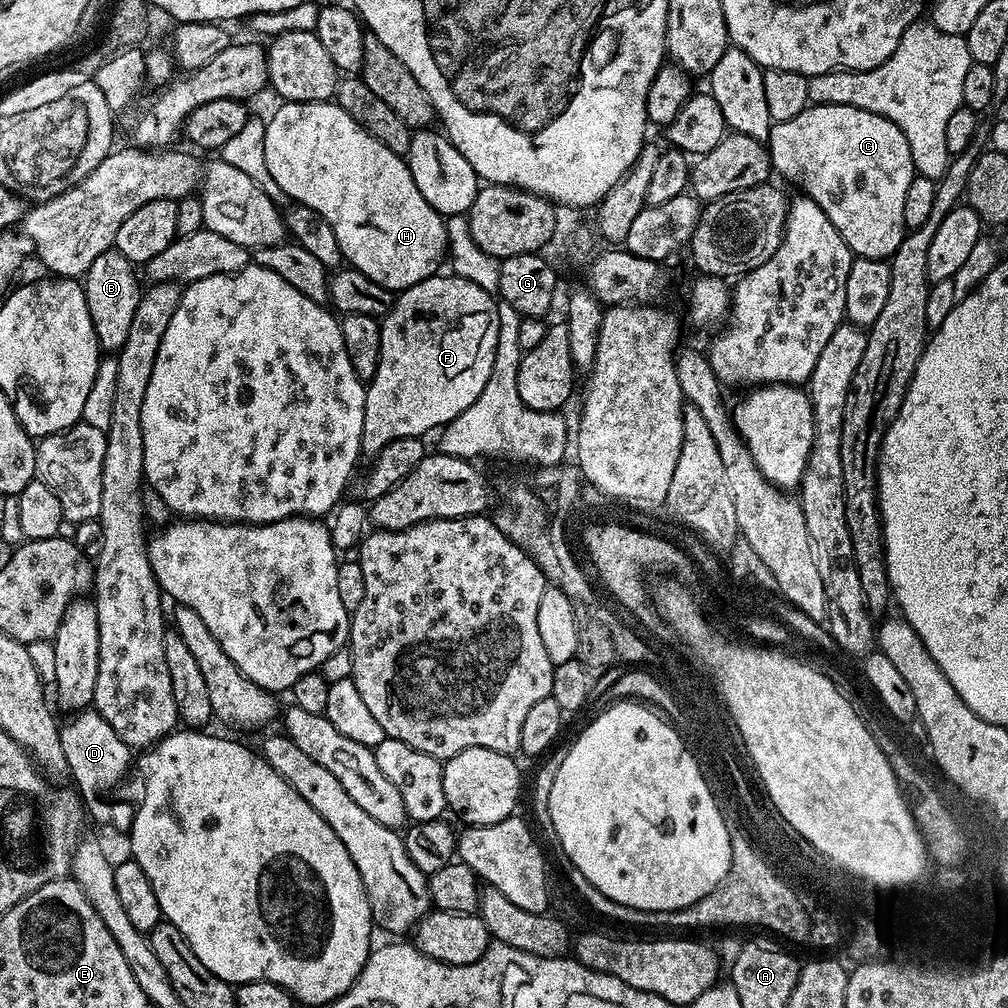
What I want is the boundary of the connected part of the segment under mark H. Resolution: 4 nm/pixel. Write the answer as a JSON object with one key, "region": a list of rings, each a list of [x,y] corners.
{"region":[[[284,102],[279,106],[281,108],[272,117],[267,117],[266,120],[266,167],[270,169],[270,178],[274,178],[274,182],[280,188],[281,193],[285,197],[288,195],[290,199],[297,200],[300,204],[305,204],[308,207],[305,209],[311,210],[315,215],[325,219],[337,238],[343,259],[351,267],[356,268],[362,274],[366,274],[366,278],[378,282],[378,286],[386,286],[393,294],[399,294],[405,288],[437,275],[441,271],[440,263],[443,265],[446,260],[448,225],[445,217],[436,212],[434,206],[430,206],[430,202],[426,202],[426,198],[422,198],[418,186],[414,186],[414,178],[408,169],[407,159],[394,154],[394,150],[382,146],[382,142],[378,142],[378,138],[374,138],[365,128],[358,126],[358,122],[354,122],[354,118],[350,118],[350,114],[346,114],[346,110],[342,110],[335,102],[322,104],[289,104]]]}

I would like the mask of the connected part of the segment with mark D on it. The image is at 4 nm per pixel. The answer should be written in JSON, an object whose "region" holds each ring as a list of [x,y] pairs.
{"region":[[[85,710],[69,715],[67,719],[68,721],[63,721],[60,729],[62,750],[68,763],[67,775],[72,776],[73,782],[76,783],[75,791],[82,797],[87,815],[89,812],[98,823],[109,824],[112,828],[131,829],[133,805],[128,805],[124,800],[103,800],[100,795],[110,791],[127,774],[132,756],[134,760],[133,749],[129,748],[126,742],[122,742],[118,734],[114,734],[114,726],[110,726],[110,722],[106,722],[100,712]]]}

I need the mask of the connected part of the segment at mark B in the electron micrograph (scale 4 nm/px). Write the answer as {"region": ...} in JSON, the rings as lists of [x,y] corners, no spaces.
{"region":[[[109,250],[98,254],[98,258],[90,262],[82,277],[90,319],[100,347],[105,353],[119,353],[120,347],[126,342],[126,334],[130,334],[130,322],[134,318],[134,310],[138,310],[142,295],[142,284],[136,281],[136,272],[137,269],[122,253]]]}

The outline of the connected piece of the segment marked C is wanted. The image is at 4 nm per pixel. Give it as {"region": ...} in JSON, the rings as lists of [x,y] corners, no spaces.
{"region":[[[812,104],[804,108],[802,114],[794,114],[794,118],[790,118],[786,122],[781,124],[773,123],[772,131],[768,134],[766,147],[768,149],[768,157],[772,159],[773,169],[777,173],[781,172],[790,183],[797,184],[800,187],[797,189],[803,195],[809,196],[814,202],[818,202],[818,206],[822,206],[822,210],[826,210],[826,218],[830,218],[830,222],[834,222],[834,230],[838,230],[838,234],[842,234],[846,246],[850,246],[853,257],[888,260],[896,253],[898,246],[904,241],[906,235],[902,209],[906,202],[906,190],[910,187],[910,182],[914,175],[914,165],[910,154],[910,142],[906,142],[906,134],[902,134],[902,130],[898,130],[898,126],[894,126],[894,122],[890,122],[870,110],[862,110],[858,106]]]}

